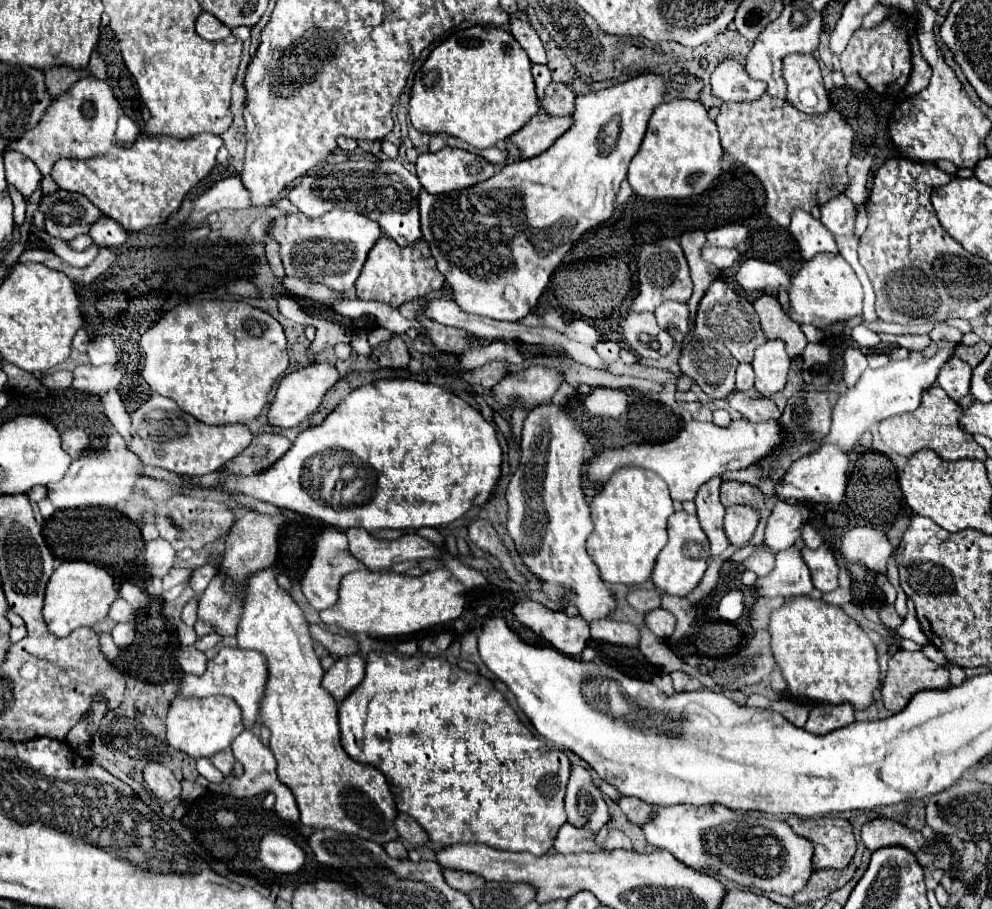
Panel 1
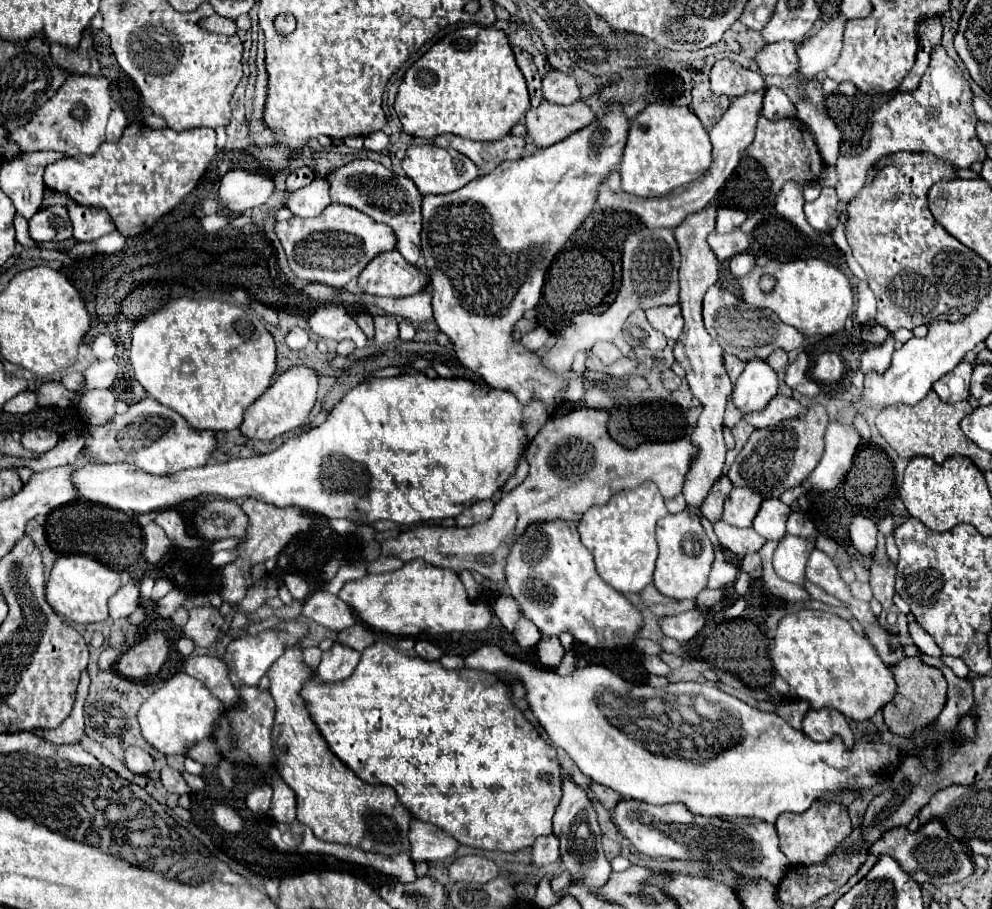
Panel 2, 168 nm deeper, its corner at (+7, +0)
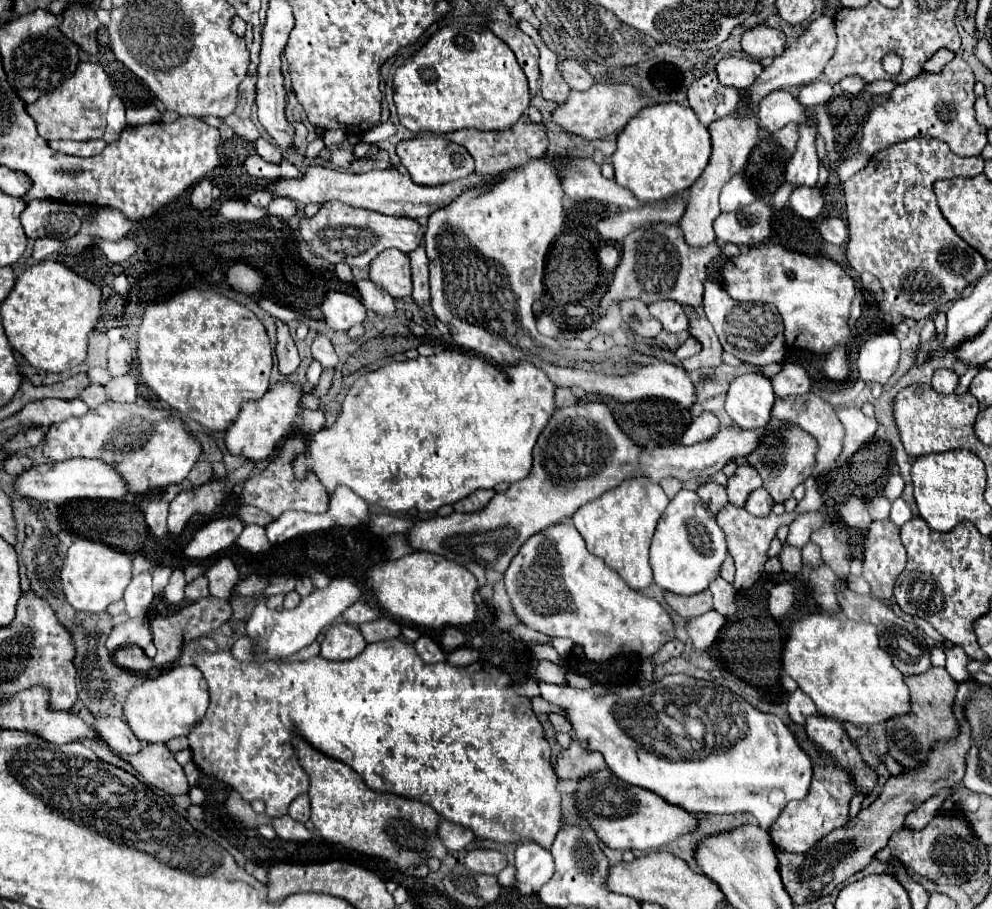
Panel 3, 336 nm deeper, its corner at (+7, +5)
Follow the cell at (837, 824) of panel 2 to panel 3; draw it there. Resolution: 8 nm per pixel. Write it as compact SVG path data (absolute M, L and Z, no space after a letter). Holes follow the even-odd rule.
M808 717L806 735L818 747L818 759L814 761L814 767L818 769L814 769L810 791L802 801L788 803L768 831L774 847L790 853L806 853L830 831L842 827L848 821L850 799L856 791L866 797L878 783L878 775L860 757L856 745L848 739L840 723L828 717Z

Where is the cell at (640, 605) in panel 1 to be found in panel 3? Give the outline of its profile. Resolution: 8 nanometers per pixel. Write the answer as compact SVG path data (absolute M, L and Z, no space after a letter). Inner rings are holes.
M706 589L698 595L690 595L690 597L684 597L684 595L674 595L674 593L666 593L666 603L678 613L682 615L684 619L694 619L698 615L704 615L708 611L714 609L712 605L712 593Z

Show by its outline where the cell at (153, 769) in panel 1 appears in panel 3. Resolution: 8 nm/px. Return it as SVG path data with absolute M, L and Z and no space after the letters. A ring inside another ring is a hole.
M98 715L94 717L94 729L102 735L102 739L106 739L106 743L114 749L114 751L122 751L122 753L136 753L136 749L140 749L140 741L136 741L134 733L128 729L126 721L118 719L118 717L106 717L106 715Z

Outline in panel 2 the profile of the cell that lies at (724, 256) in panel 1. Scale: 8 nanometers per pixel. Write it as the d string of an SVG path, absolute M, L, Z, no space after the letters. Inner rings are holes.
M736 228L736 230L728 232L728 234L712 232L712 234L708 236L708 244L710 244L714 256L716 256L720 262L724 262L724 260L730 260L730 258L736 256L736 254L742 254L742 252L748 248L750 242L748 242L748 236L746 236L740 228Z

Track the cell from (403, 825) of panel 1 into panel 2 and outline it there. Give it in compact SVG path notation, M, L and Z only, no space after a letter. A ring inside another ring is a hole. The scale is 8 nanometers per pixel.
M420 820L410 822L408 840L412 860L444 860L452 856L458 848L454 838L448 838L448 834L444 834L436 826Z

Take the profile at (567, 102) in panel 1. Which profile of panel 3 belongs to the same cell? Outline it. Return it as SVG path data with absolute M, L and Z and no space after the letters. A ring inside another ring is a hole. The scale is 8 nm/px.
M566 59L566 61L560 61L558 63L558 69L562 71L562 77L564 81L572 87L572 89L578 89L578 91L584 91L584 89L590 89L596 79L586 71L584 65L580 65L578 61L572 61L572 59Z

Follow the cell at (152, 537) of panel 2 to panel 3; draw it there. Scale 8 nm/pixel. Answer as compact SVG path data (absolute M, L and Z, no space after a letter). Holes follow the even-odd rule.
M152 501L146 507L146 523L152 529L156 537L164 537L168 533L166 529L166 517L168 517L168 501Z

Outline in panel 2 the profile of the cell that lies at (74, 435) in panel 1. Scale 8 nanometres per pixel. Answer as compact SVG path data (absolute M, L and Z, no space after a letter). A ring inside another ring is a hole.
M36 428L36 430L30 430L22 436L22 446L28 448L28 450L34 450L34 452L48 452L52 450L56 444L58 444L58 434L54 430L46 430L46 428Z

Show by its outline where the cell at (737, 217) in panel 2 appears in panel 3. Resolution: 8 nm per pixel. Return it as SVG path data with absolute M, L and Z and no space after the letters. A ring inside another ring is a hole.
M736 173L720 191L720 209L722 211L736 211L742 209L744 205L750 205L754 201L754 193L748 185L748 181L744 179L744 173Z

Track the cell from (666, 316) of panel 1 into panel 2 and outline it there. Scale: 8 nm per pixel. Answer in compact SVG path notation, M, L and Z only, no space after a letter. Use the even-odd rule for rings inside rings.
M658 306L658 308L650 308L646 312L648 316L648 322L660 330L666 338L670 340L676 340L680 338L682 334L682 326L684 326L684 320L682 320L682 314L680 314L680 306Z

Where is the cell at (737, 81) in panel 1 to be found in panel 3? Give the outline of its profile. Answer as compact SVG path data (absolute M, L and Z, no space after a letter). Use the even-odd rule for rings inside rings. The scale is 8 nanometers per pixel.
M728 57L716 65L718 79L724 85L732 85L740 91L748 89L756 81L756 77L762 73L762 69L764 67L760 61L742 59L742 57Z

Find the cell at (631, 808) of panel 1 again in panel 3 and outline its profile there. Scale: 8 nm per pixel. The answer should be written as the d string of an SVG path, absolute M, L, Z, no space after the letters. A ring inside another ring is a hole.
M572 739L570 747L562 749L556 757L554 763L554 771L558 775L558 779L570 779L570 781L580 781L580 777L584 777L584 773L602 769L604 757L600 757L598 751L588 751L588 745Z

